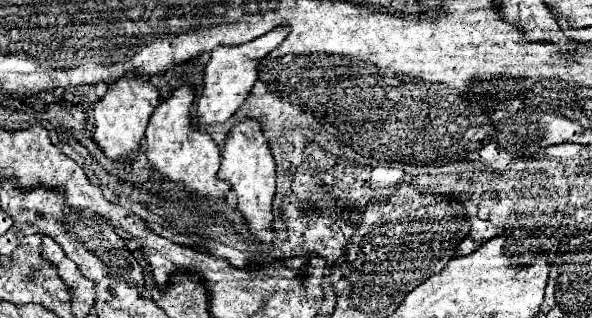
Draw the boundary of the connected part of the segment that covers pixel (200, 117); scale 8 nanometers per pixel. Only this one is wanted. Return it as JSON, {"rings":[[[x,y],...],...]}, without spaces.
{"rings":[[[275,27],[273,31],[243,43],[243,45],[219,45],[211,51],[211,61],[205,67],[205,87],[203,93],[197,101],[197,111],[195,111],[195,123],[197,125],[213,125],[213,123],[223,123],[227,121],[239,107],[241,103],[249,97],[255,81],[257,81],[257,65],[263,59],[263,55],[269,55],[275,47],[283,43],[287,37],[289,27]]]}

